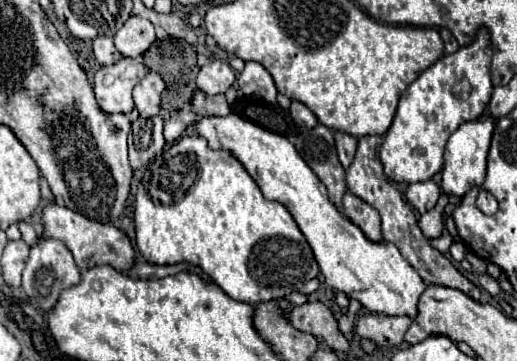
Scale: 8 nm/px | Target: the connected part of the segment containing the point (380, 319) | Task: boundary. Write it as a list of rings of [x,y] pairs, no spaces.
[[[363,315],[355,325],[355,333],[361,337],[371,337],[379,345],[401,345],[411,321],[411,317]]]

